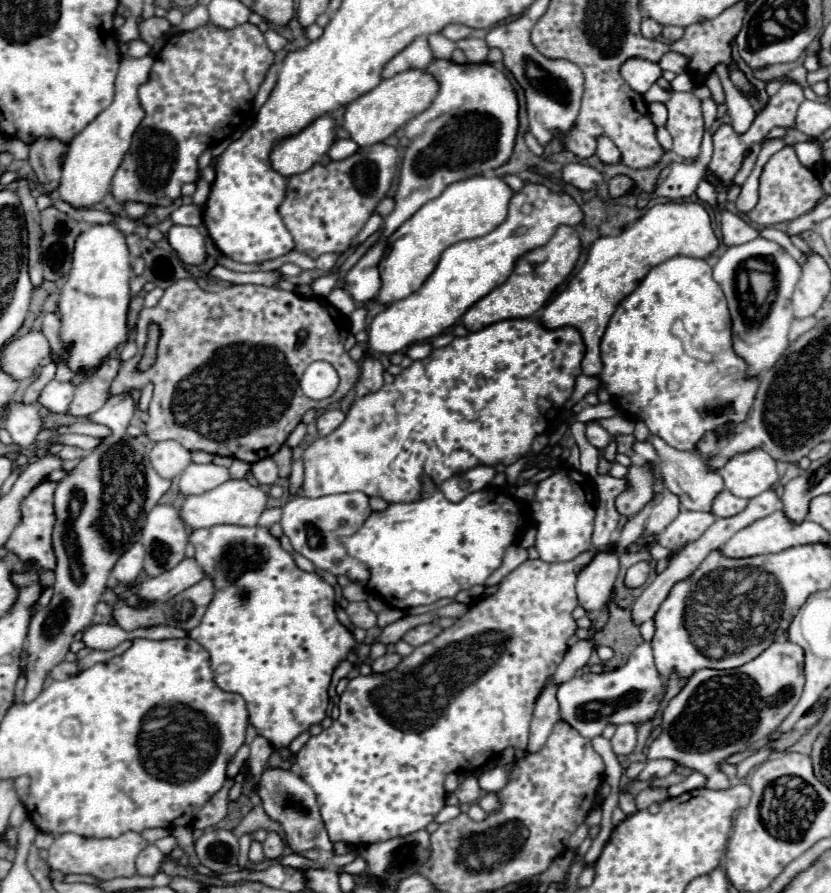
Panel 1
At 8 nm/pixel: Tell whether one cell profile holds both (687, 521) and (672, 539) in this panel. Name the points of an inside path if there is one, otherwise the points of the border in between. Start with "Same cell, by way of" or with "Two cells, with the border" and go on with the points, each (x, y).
Same cell, by way of (675, 534)

